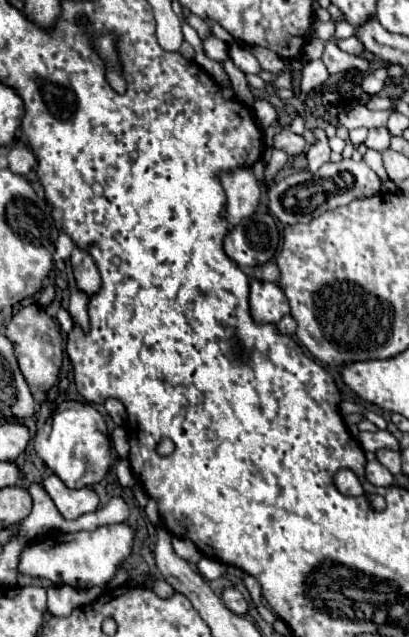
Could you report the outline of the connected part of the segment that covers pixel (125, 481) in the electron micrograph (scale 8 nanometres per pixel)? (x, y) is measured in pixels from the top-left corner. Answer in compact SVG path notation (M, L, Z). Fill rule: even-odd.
M117 459L115 469L117 469L117 479L119 479L121 487L133 487L135 479L133 479L133 473L131 473L129 463L127 463L127 461L123 461L123 459Z

